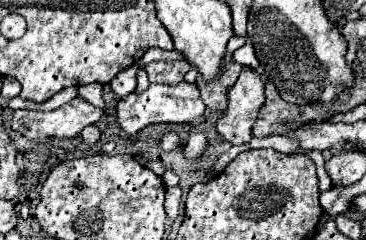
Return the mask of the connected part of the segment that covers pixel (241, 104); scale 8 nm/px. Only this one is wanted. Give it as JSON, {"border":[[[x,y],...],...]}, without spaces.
{"border":[[[244,68],[236,84],[228,92],[228,106],[222,118],[216,122],[216,130],[222,132],[222,136],[230,136],[232,144],[250,142],[252,124],[262,104],[264,104],[262,76],[250,68]]]}

